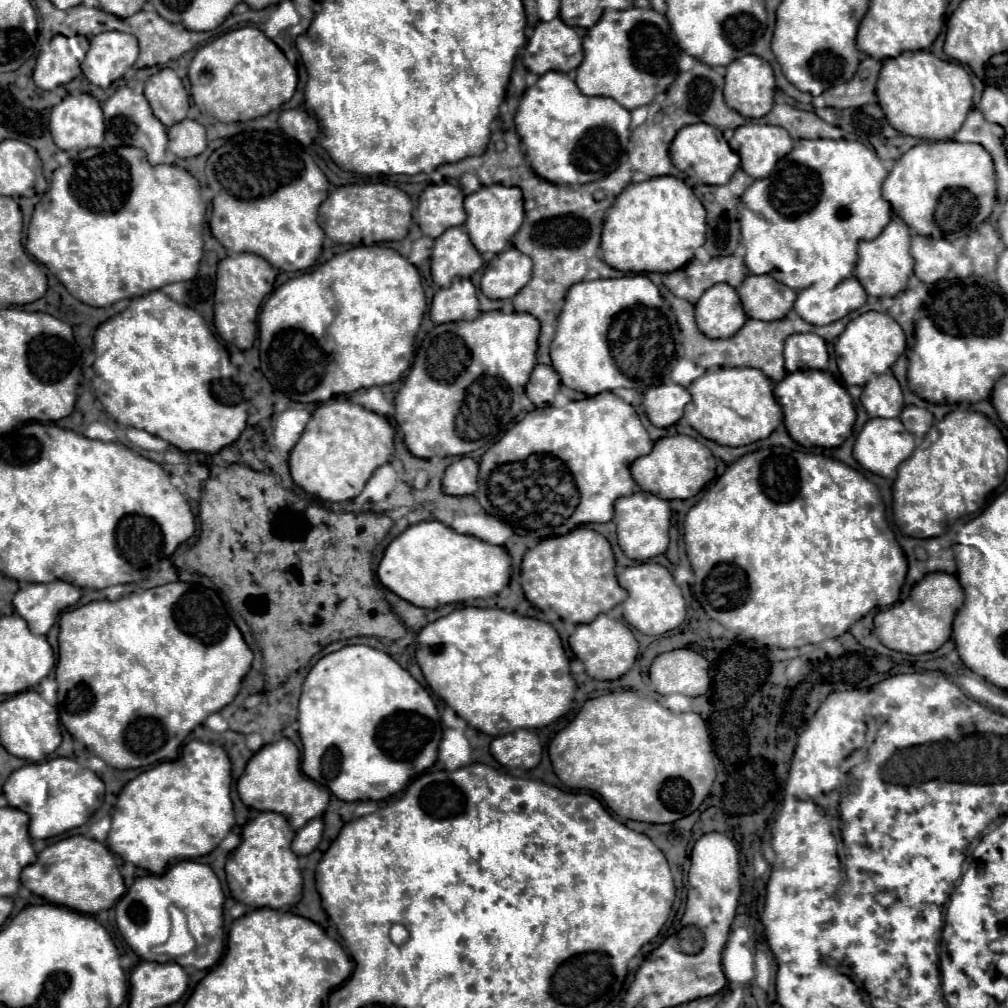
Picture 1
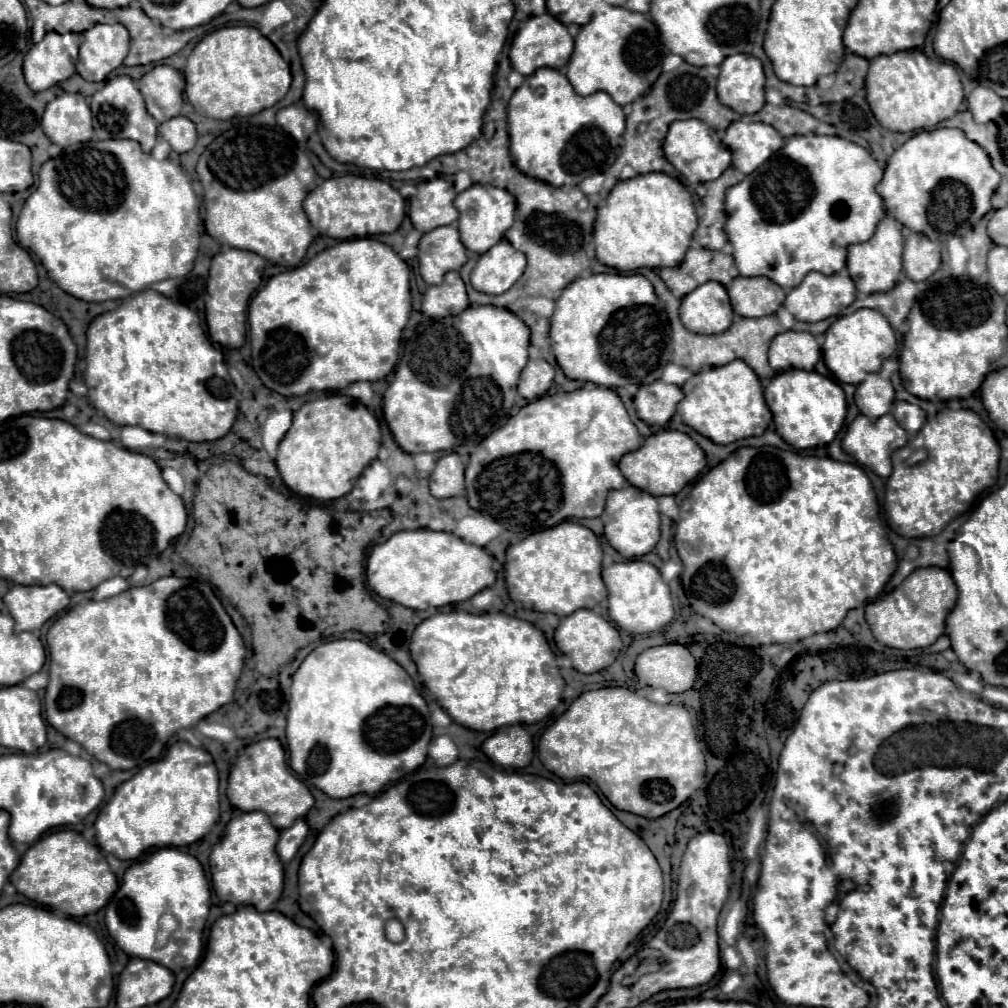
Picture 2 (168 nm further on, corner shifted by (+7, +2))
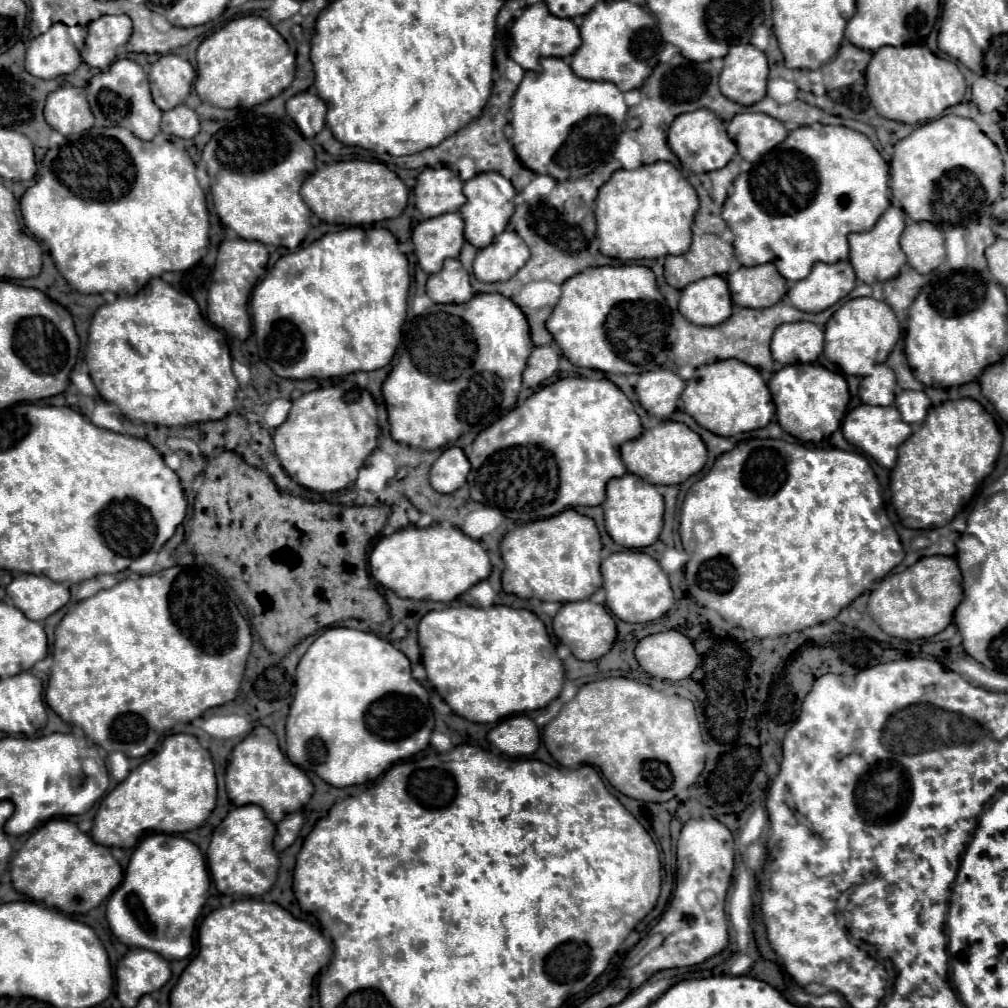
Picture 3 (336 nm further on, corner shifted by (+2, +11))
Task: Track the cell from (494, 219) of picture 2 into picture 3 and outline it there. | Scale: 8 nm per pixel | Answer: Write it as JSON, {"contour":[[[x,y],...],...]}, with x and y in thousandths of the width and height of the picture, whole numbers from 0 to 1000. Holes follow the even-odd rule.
{"contour":[[[474,172],[472,176],[468,176],[466,180],[460,182],[460,193],[462,193],[462,201],[456,207],[456,213],[462,221],[460,235],[464,241],[468,241],[474,247],[484,245],[488,241],[488,237],[502,227],[502,223],[510,211],[512,188],[496,172]]]}

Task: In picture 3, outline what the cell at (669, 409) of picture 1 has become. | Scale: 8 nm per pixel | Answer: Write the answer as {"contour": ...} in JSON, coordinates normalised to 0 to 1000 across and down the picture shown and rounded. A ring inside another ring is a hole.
{"contour":[[[663,366],[641,368],[631,380],[631,392],[635,402],[653,416],[665,416],[673,404],[673,396],[681,380]]]}

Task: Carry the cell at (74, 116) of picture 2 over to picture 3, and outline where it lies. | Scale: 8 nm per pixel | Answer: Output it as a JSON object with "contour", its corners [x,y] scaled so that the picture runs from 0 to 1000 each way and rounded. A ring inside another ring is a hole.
{"contour":[[[63,84],[48,94],[44,116],[46,122],[62,134],[81,132],[93,124],[85,92],[73,84]]]}

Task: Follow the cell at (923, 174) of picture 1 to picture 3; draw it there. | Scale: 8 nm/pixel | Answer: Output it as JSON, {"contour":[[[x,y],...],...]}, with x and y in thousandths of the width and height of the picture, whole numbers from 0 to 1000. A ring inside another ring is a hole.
{"contour":[[[937,114],[907,128],[901,136],[887,144],[887,154],[883,160],[883,188],[887,201],[891,201],[905,219],[923,219],[933,229],[954,223],[972,207],[984,203],[992,195],[994,174],[996,162],[990,146],[972,130],[964,118],[948,114]]]}

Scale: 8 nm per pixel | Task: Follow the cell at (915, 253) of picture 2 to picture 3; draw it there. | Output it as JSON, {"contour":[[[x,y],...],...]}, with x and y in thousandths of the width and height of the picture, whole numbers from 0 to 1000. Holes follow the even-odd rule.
{"contour":[[[899,217],[899,229],[895,231],[895,249],[901,255],[903,265],[911,271],[923,271],[937,259],[937,231],[925,221],[911,221]]]}

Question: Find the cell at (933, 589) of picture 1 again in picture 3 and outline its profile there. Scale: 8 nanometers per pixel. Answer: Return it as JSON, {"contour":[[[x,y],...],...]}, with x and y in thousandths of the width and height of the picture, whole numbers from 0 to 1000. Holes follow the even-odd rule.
{"contour":[[[915,553],[897,568],[881,570],[863,588],[861,608],[877,628],[893,634],[917,634],[937,626],[944,618],[946,604],[954,596],[954,568],[946,553]]]}

